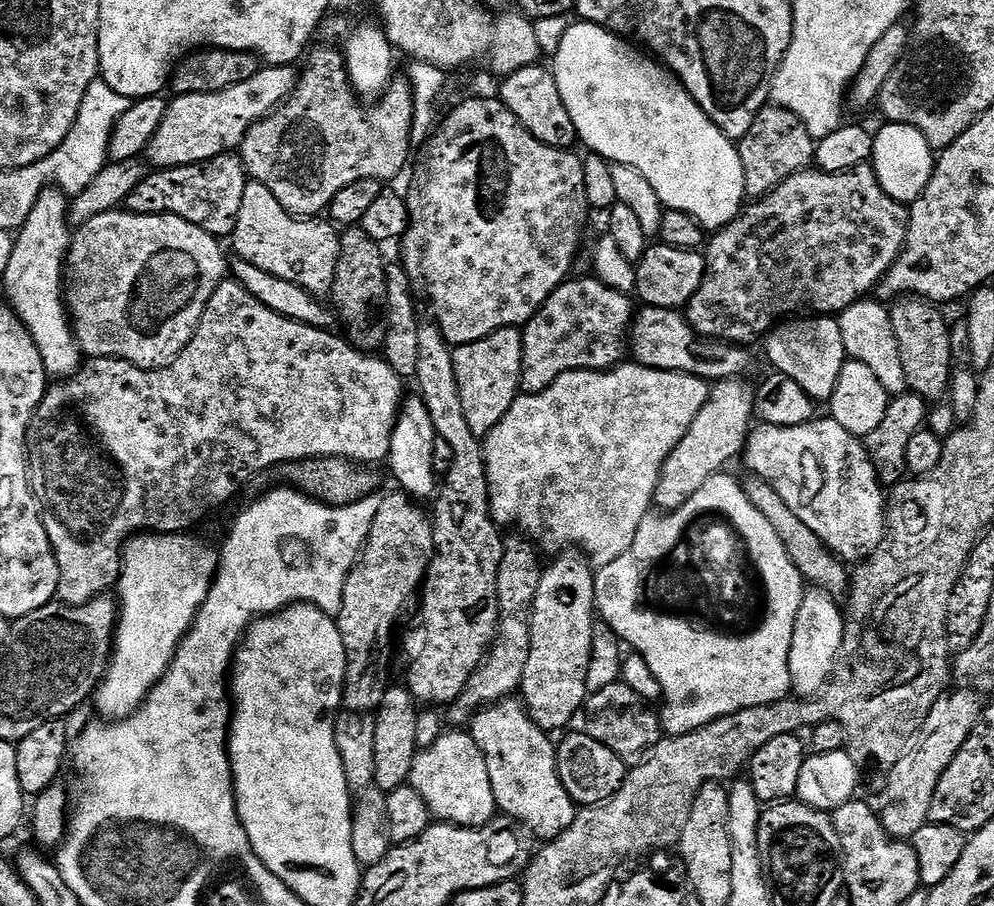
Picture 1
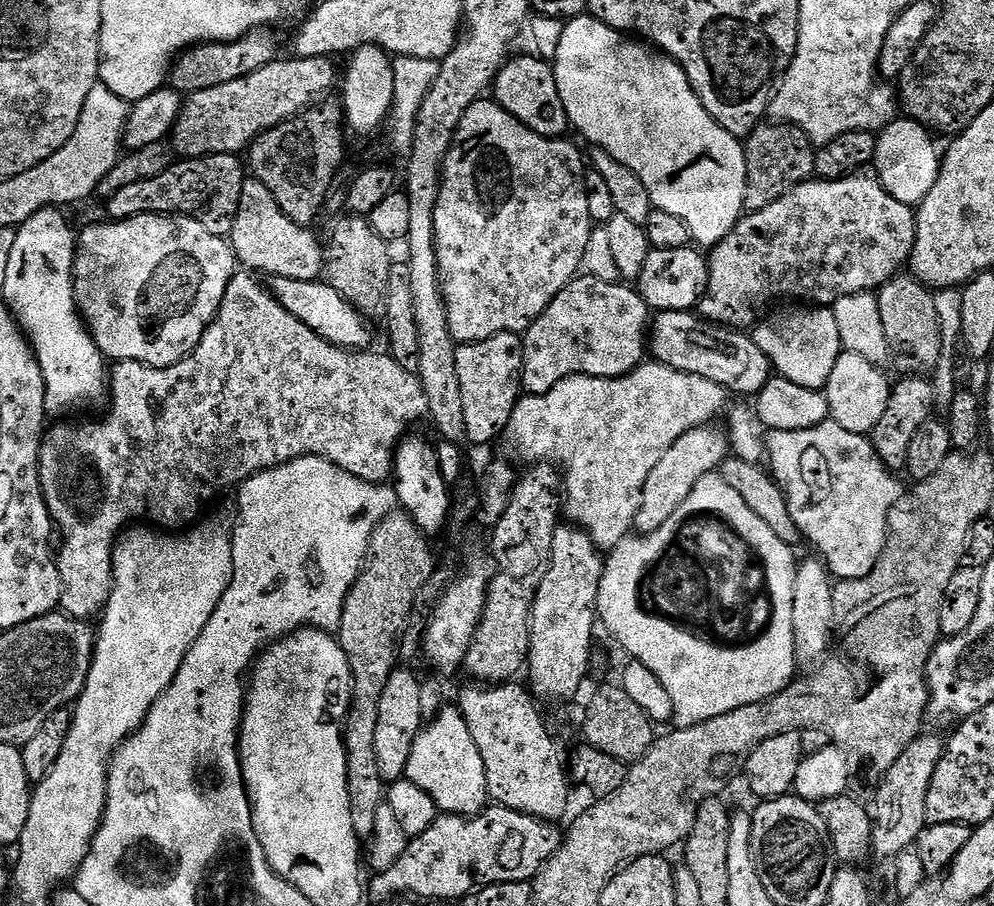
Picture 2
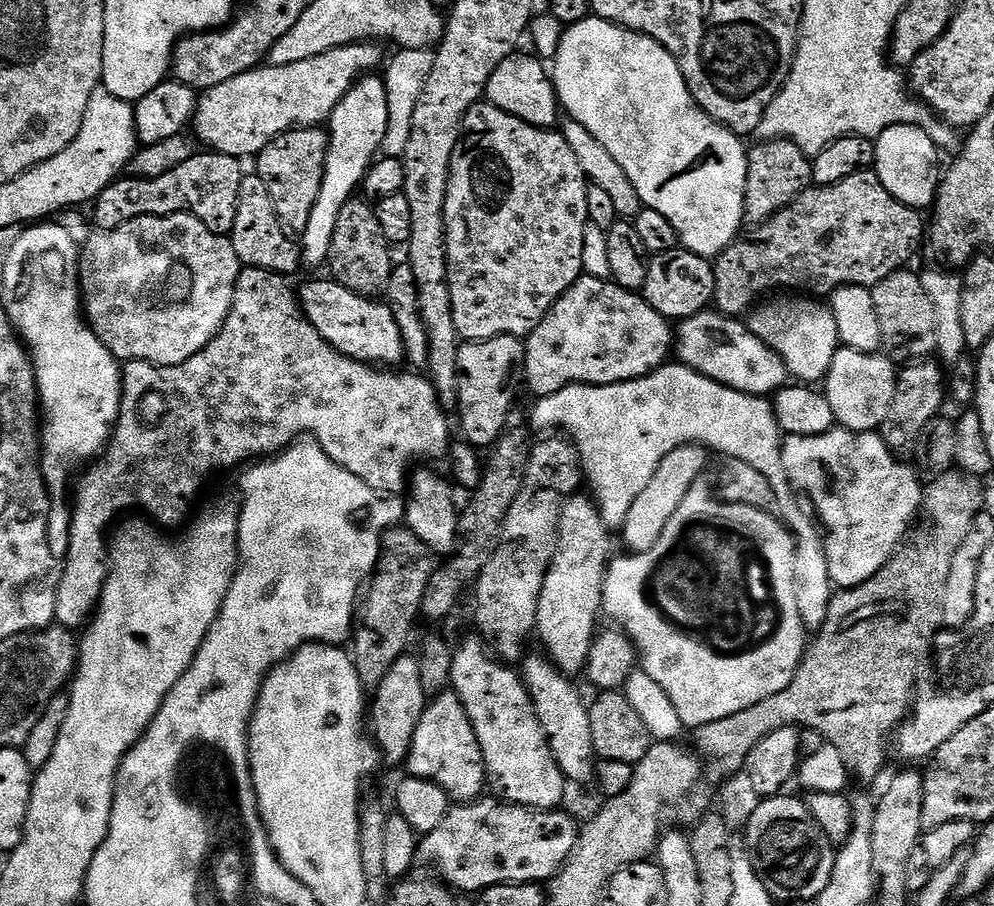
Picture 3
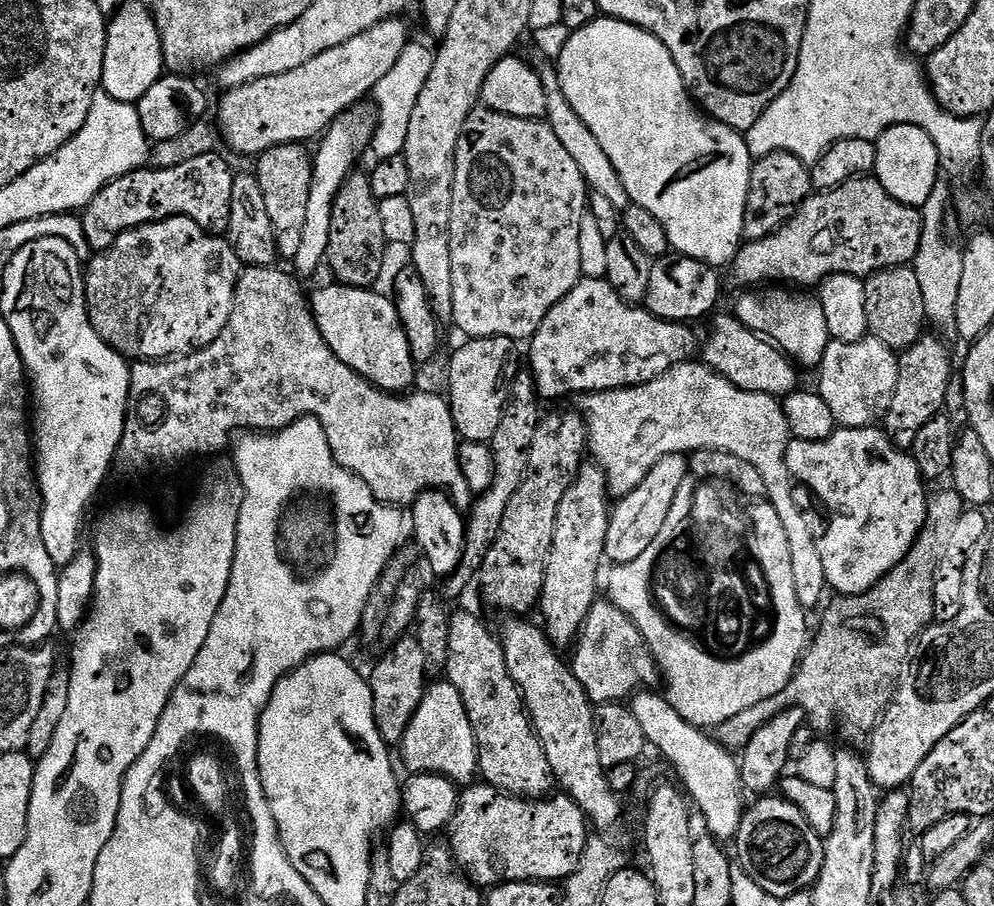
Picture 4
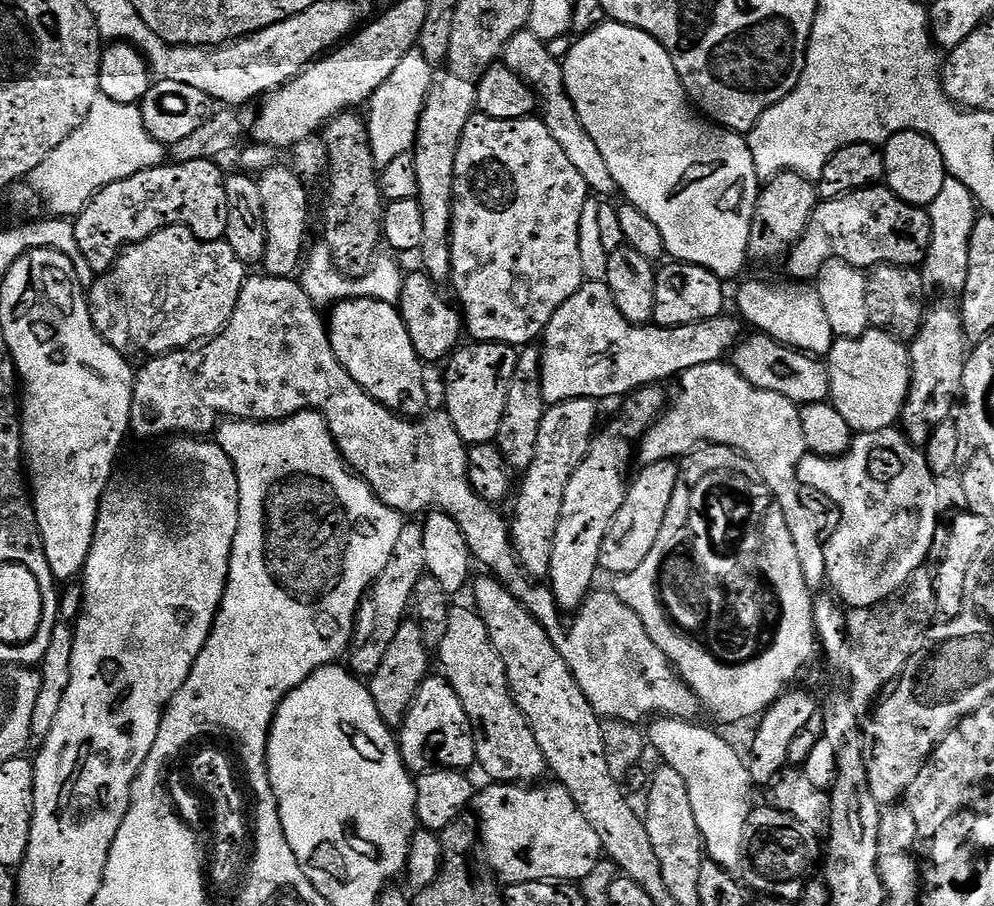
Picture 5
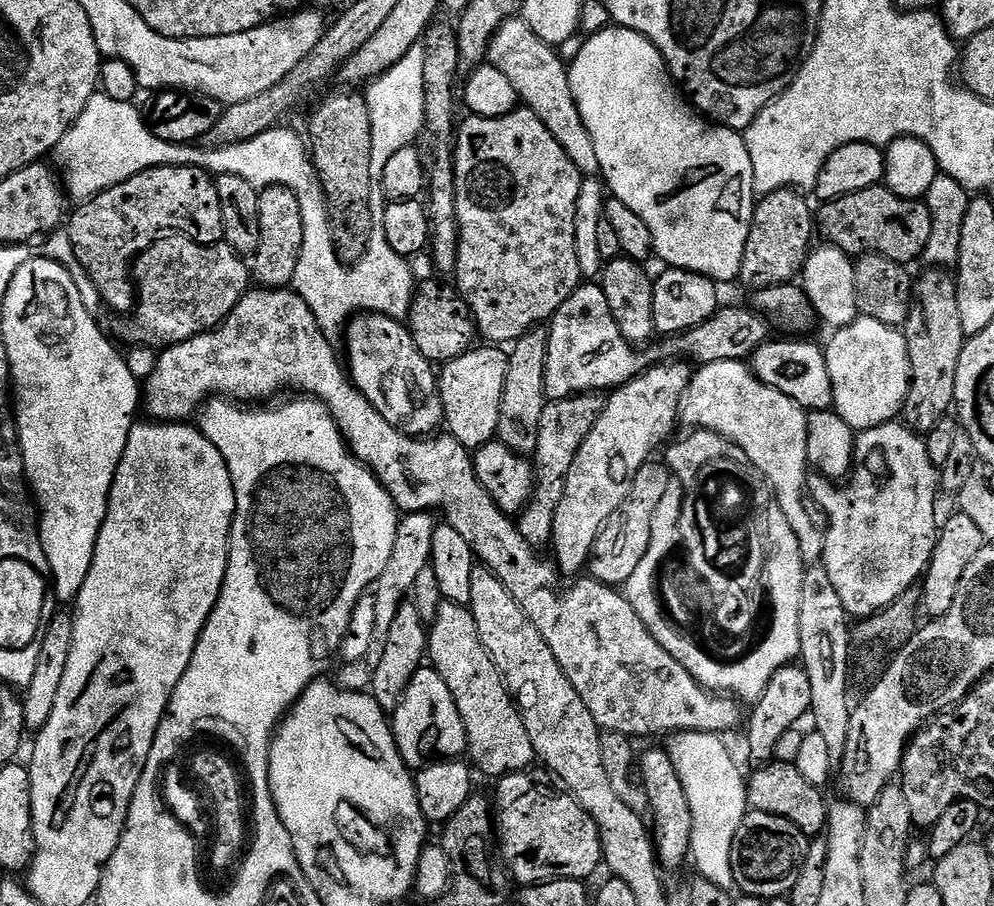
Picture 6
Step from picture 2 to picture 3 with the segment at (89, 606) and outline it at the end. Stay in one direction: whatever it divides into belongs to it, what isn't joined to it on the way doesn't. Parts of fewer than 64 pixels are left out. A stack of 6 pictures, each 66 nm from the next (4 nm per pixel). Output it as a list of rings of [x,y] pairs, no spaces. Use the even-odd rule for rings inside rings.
[[[241,267],[240,277],[234,290],[232,309],[222,326],[222,330],[202,351],[194,354],[194,358],[190,358],[178,366],[166,366],[165,368],[154,364],[146,364],[142,360],[129,360],[123,365],[120,386],[120,417],[116,419],[116,427],[112,429],[112,438],[99,459],[79,477],[79,480],[81,479],[80,485],[77,488],[75,485],[74,488],[76,501],[71,501],[70,504],[72,510],[70,546],[68,547],[67,556],[63,557],[56,585],[55,623],[59,627],[69,630],[77,630],[76,628],[80,627],[80,629],[83,629],[91,621],[100,603],[100,595],[104,592],[104,583],[108,577],[110,567],[108,562],[110,548],[106,543],[106,533],[113,527],[112,519],[120,515],[120,517],[123,517],[128,514],[123,514],[123,512],[128,512],[131,508],[141,508],[145,512],[141,513],[155,521],[161,529],[179,529],[189,523],[194,512],[192,503],[195,502],[196,495],[203,490],[204,483],[215,472],[224,472],[227,468],[238,467],[239,464],[245,463],[244,465],[247,465],[249,463],[247,460],[251,456],[260,456],[256,458],[275,457],[283,452],[285,448],[297,443],[301,438],[307,437],[304,436],[307,432],[312,432],[311,439],[319,444],[322,451],[331,460],[338,462],[338,466],[342,466],[342,470],[350,470],[350,474],[354,474],[354,478],[362,478],[362,482],[366,482],[366,486],[370,486],[381,494],[403,493],[410,479],[410,473],[417,462],[432,462],[428,460],[443,461],[447,457],[450,447],[450,439],[448,440],[448,420],[450,420],[450,416],[441,406],[436,391],[432,386],[432,381],[428,379],[427,375],[417,374],[412,370],[404,370],[404,373],[396,372],[400,370],[377,370],[371,364],[351,360],[351,358],[344,356],[338,350],[334,350],[334,346],[327,344],[322,338],[322,334],[318,334],[318,330],[314,330],[314,326],[308,321],[303,308],[300,306],[297,293],[284,280],[287,279],[281,273],[268,272],[265,268]]]

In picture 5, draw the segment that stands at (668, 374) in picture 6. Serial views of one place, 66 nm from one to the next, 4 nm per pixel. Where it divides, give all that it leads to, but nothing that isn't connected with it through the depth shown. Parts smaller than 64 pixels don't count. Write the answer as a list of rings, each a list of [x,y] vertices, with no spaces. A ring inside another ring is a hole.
[[[649,386],[646,388],[639,388],[637,392],[631,393],[623,397],[622,403],[624,404],[620,408],[620,413],[617,414],[616,420],[612,420],[608,425],[601,427],[597,431],[596,435],[592,438],[592,447],[589,448],[588,452],[582,458],[582,462],[578,466],[578,470],[574,470],[574,474],[570,478],[569,484],[566,485],[566,495],[562,497],[562,514],[558,518],[558,534],[554,534],[552,539],[552,553],[550,554],[550,570],[546,577],[547,583],[552,589],[554,598],[556,599],[556,604],[565,613],[572,614],[579,609],[580,605],[583,604],[584,599],[593,591],[594,585],[592,583],[596,580],[596,572],[600,568],[600,551],[602,550],[602,542],[608,537],[608,531],[610,530],[610,522],[614,518],[614,514],[618,514],[618,510],[622,506],[624,501],[624,495],[628,492],[628,484],[626,481],[629,479],[630,471],[628,472],[628,447],[633,447],[634,442],[639,441],[640,437],[652,427],[654,421],[657,419],[658,413],[661,411],[662,403],[660,404],[660,399],[663,398],[664,392],[663,387],[660,386]]]

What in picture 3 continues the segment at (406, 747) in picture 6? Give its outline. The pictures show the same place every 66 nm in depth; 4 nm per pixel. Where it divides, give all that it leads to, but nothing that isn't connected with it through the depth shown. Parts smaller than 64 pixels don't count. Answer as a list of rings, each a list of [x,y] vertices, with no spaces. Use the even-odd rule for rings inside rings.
[[[449,690],[429,699],[422,722],[418,722],[418,730],[414,730],[406,772],[409,776],[437,784],[447,794],[449,801],[471,802],[481,799],[483,792],[480,791],[486,788],[482,750],[478,746],[474,726],[470,726],[470,718],[455,692]]]

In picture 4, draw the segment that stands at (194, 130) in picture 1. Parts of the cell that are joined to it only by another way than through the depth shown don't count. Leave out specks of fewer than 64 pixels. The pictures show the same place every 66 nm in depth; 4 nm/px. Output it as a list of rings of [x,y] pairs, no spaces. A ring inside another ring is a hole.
[[[400,18],[380,20],[378,26],[362,30],[358,38],[334,46],[334,50],[326,50],[326,54],[318,54],[318,58],[310,58],[310,62],[298,66],[298,70],[227,89],[214,117],[223,143],[244,156],[256,158],[274,146],[304,144],[324,136],[344,111],[375,93],[378,82],[382,82],[394,62],[402,58],[402,50],[406,50],[410,42],[404,23]]]

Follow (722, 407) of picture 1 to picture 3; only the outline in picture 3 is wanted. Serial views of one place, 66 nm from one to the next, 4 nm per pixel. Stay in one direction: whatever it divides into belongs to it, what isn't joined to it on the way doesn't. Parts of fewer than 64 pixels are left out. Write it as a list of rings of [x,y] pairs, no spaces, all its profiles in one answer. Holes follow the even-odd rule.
[[[679,444],[662,462],[658,462],[658,470],[654,470],[654,478],[646,485],[646,490],[638,494],[634,506],[630,506],[630,514],[626,514],[626,522],[622,529],[624,544],[629,553],[635,554],[650,550],[658,538],[662,538],[662,530],[666,530],[666,522],[674,518],[674,510],[682,506],[682,498],[694,486],[696,480],[705,475],[704,467],[708,464],[709,453],[698,444]]]

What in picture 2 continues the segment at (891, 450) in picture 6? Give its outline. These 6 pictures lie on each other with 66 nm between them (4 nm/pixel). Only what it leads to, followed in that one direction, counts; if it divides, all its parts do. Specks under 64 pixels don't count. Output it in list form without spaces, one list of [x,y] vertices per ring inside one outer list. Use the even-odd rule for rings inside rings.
[[[831,418],[825,420],[823,424],[814,426],[810,430],[769,431],[766,436],[766,464],[772,473],[772,479],[775,480],[778,487],[784,492],[786,499],[788,499],[790,518],[794,518],[799,535],[803,539],[805,536],[814,547],[820,548],[821,553],[819,552],[819,555],[822,557],[824,563],[828,565],[829,573],[837,581],[866,578],[866,574],[870,574],[870,570],[874,570],[878,558],[884,553],[884,547],[888,544],[888,515],[892,507],[900,501],[902,495],[902,487],[900,488],[899,482],[896,481],[899,479],[885,466],[882,458],[878,458],[871,439],[867,435],[859,436],[850,430],[842,430],[842,426],[838,426]]]

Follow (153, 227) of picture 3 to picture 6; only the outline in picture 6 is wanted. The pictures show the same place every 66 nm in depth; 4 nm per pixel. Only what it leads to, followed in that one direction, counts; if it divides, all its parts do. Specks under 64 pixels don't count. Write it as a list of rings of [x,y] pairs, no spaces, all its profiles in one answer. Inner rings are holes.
[[[168,234],[151,244],[134,261],[136,306],[133,320],[124,328],[125,338],[132,344],[171,346],[181,344],[183,340],[193,340],[195,336],[218,327],[250,287],[249,265],[240,260],[243,259],[224,242],[199,244],[189,236]]]

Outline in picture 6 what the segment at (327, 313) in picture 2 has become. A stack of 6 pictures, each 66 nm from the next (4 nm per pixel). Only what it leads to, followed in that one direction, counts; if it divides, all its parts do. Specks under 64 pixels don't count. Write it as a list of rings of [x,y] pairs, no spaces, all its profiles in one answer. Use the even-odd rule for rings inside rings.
[[[369,312],[357,315],[347,325],[347,332],[346,368],[356,389],[368,399],[370,406],[374,406],[374,410],[378,410],[378,414],[382,414],[382,418],[386,418],[386,422],[390,422],[390,426],[413,438],[431,437],[437,431],[435,428],[444,424],[444,407],[440,397],[438,372],[431,360],[422,358],[418,346],[414,346],[414,338],[408,333],[407,327],[390,316],[380,316],[377,312]]]

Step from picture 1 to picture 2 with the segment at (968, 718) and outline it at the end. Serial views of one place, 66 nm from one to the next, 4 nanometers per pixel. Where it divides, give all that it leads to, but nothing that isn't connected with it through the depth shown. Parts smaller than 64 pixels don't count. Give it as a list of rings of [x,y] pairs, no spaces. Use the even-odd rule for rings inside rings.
[[[921,734],[906,750],[902,758],[890,766],[890,770],[875,789],[876,808],[872,821],[872,856],[875,859],[895,861],[897,856],[915,845],[918,834],[928,824],[926,818],[926,794],[930,794],[930,778],[938,770],[938,762],[944,756],[945,741],[936,736]]]

